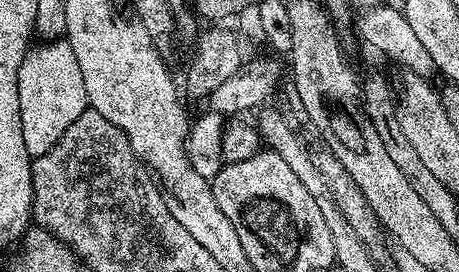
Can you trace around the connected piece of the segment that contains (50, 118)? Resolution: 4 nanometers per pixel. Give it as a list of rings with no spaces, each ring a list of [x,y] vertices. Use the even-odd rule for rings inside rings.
[[[66,38],[56,39],[46,45],[32,46],[27,56],[21,61],[19,70],[19,104],[21,105],[21,133],[25,133],[25,149],[31,156],[44,155],[57,145],[57,141],[81,117],[83,111],[88,110],[85,81],[81,81],[81,68],[77,65],[77,57],[73,49],[67,44]]]

